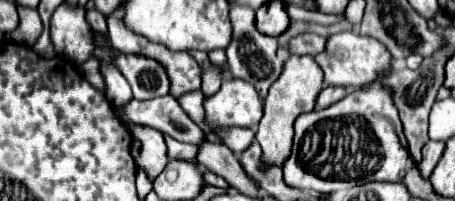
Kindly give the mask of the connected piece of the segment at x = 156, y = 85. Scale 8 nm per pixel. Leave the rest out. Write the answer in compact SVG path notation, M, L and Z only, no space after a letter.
M115 53L115 61L125 79L129 81L135 99L145 101L169 93L169 77L163 65L159 65L157 61L137 55L125 57L121 53Z

